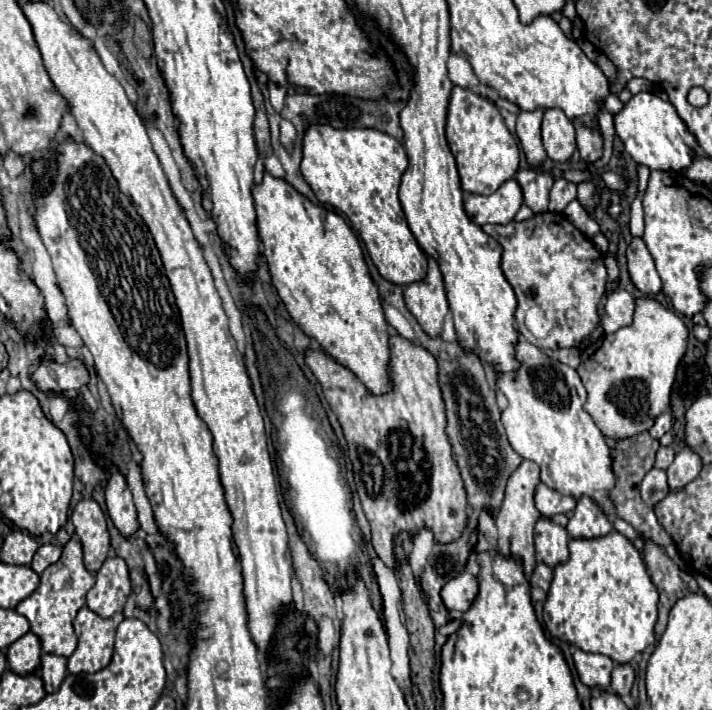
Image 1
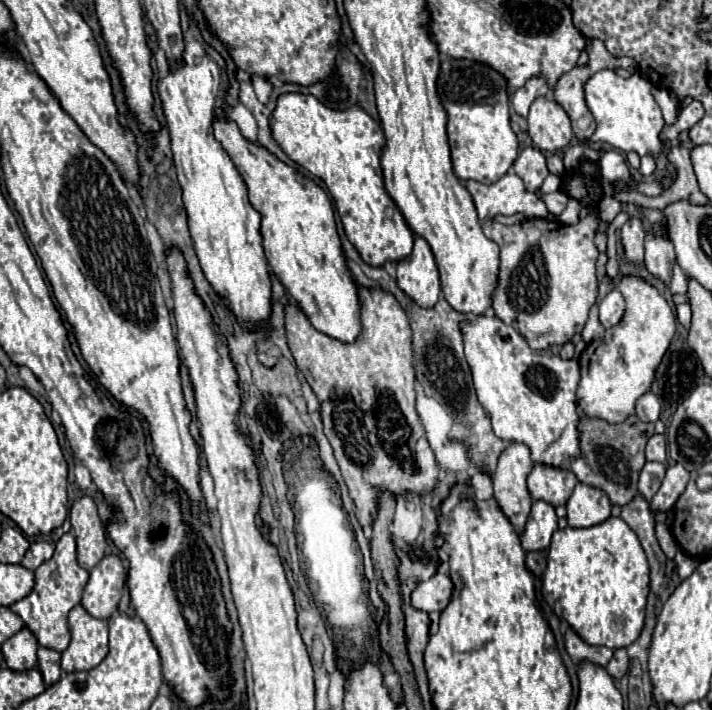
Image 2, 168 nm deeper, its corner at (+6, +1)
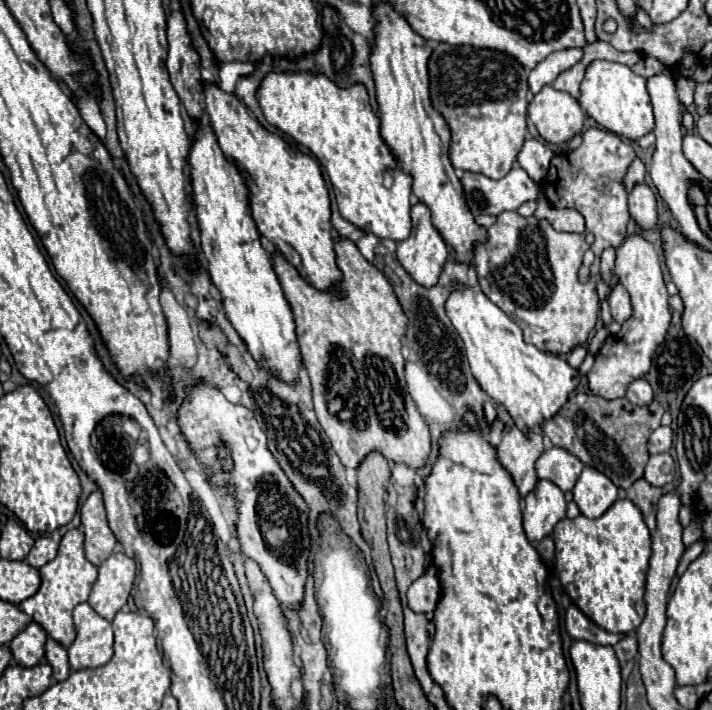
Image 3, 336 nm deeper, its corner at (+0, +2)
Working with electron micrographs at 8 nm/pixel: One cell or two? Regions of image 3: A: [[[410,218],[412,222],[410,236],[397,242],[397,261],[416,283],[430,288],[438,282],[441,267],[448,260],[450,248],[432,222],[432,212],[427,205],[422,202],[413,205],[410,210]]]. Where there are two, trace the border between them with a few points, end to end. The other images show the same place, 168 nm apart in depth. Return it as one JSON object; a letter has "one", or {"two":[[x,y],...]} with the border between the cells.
{"A":"one"}

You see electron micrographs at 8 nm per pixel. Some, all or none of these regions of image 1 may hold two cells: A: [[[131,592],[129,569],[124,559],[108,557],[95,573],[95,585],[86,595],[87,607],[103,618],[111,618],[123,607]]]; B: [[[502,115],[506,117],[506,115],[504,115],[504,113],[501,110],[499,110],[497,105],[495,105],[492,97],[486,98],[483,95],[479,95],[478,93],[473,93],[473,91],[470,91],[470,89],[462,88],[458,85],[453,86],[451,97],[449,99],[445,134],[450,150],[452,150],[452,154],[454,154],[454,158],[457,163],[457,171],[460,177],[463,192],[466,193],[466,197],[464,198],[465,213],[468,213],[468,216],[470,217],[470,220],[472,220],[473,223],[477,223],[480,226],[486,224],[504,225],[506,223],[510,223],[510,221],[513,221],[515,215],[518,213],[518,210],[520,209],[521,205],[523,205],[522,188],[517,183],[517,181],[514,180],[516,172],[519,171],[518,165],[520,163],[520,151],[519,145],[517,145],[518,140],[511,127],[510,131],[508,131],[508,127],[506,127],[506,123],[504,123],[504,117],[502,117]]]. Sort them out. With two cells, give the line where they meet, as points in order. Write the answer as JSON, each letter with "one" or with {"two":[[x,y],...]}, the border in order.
{"A":"one","B":{"two":[[513,179],[509,178],[489,194],[475,192],[466,194]]}}

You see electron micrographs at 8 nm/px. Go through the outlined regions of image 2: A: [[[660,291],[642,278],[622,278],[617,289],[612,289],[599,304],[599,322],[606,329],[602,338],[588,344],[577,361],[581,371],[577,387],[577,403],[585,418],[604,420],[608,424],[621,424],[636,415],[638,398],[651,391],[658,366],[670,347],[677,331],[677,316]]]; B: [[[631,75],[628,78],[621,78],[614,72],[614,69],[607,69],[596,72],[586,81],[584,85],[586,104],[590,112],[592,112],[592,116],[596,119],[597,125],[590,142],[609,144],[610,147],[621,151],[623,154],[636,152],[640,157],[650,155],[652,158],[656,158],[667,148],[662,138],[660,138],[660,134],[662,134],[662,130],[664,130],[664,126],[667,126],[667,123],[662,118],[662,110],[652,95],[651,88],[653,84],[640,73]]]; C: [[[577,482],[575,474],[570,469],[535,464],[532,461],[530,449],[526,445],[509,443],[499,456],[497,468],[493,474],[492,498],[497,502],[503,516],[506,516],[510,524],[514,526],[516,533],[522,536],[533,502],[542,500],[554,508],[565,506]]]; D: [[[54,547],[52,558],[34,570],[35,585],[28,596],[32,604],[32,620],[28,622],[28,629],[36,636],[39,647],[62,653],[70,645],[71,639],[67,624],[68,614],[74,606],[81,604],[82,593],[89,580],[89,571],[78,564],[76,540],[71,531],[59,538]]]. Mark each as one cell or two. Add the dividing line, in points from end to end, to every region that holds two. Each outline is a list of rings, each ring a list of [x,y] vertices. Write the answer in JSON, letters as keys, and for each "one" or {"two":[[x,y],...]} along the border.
{"A":{"two":[[617,288],[625,304],[623,315],[614,325],[606,329]]},"B":"one","C":{"two":[[535,464],[526,476],[526,487],[533,501]]},"D":"one"}

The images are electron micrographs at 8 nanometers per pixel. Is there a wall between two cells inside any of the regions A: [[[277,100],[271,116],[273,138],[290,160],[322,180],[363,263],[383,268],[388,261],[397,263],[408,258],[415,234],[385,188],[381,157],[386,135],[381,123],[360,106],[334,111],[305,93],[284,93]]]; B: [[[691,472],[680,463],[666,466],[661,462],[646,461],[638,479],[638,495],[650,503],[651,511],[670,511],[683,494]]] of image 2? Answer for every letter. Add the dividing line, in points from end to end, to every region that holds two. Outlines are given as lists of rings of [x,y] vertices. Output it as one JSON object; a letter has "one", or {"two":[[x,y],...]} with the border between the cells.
{"A":"one","B":{"two":[[667,466],[661,483],[653,494],[650,503]]}}

